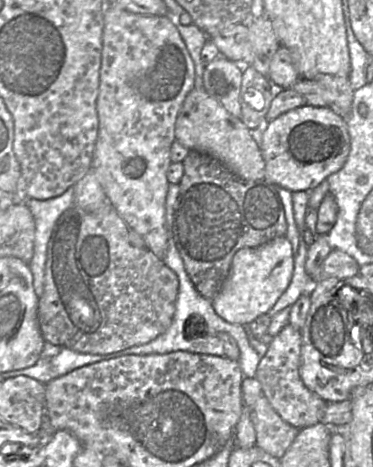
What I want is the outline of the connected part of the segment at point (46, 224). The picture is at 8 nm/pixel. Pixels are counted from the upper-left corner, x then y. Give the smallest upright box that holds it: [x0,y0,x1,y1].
[25,187,74,297]

